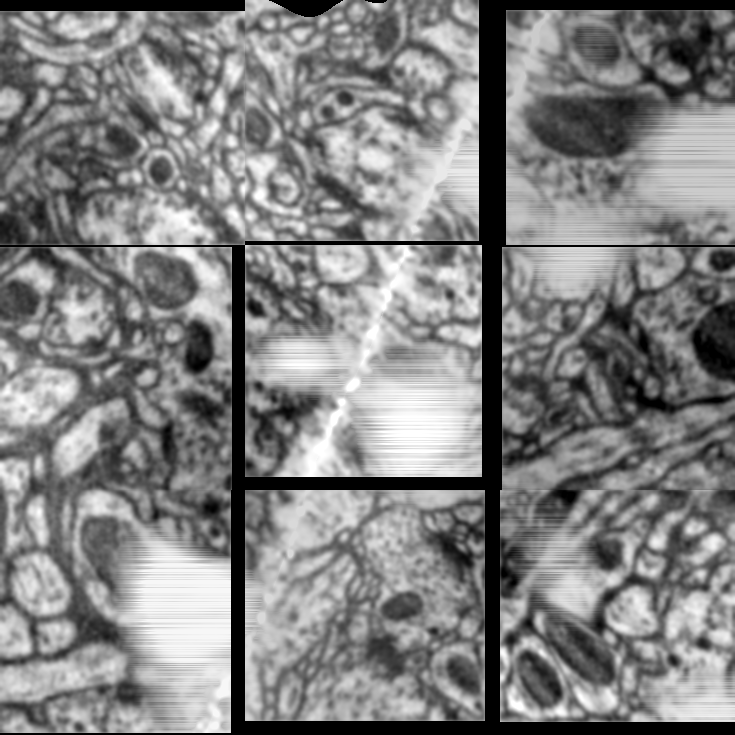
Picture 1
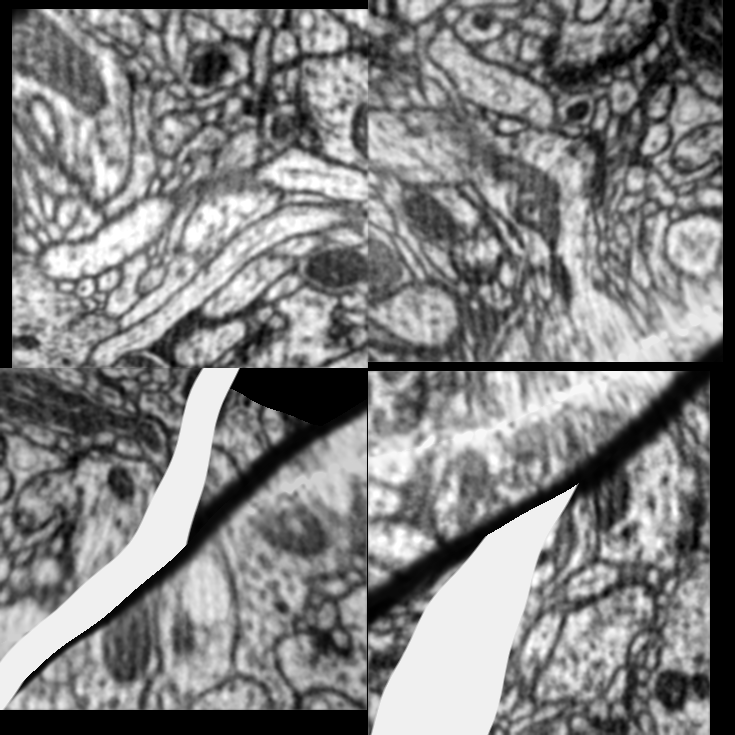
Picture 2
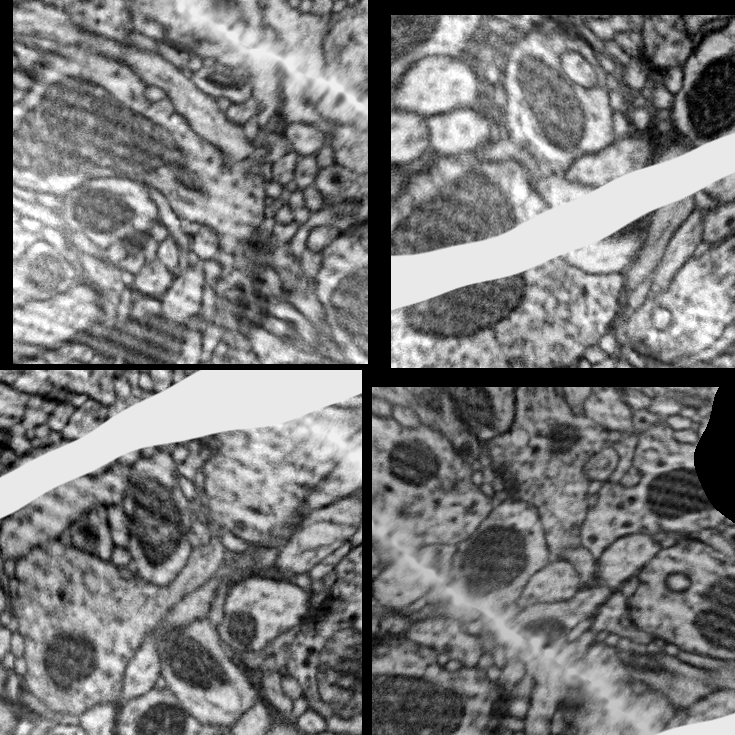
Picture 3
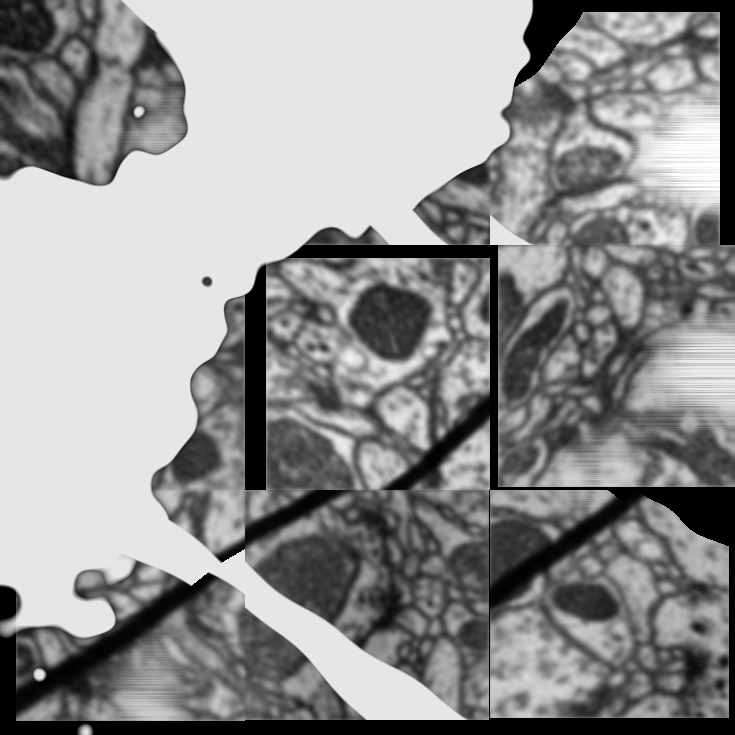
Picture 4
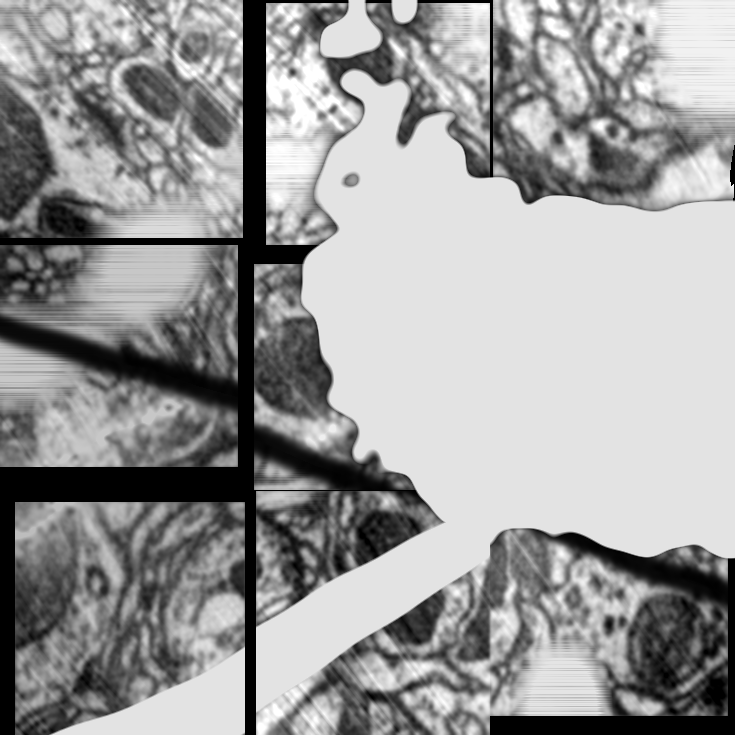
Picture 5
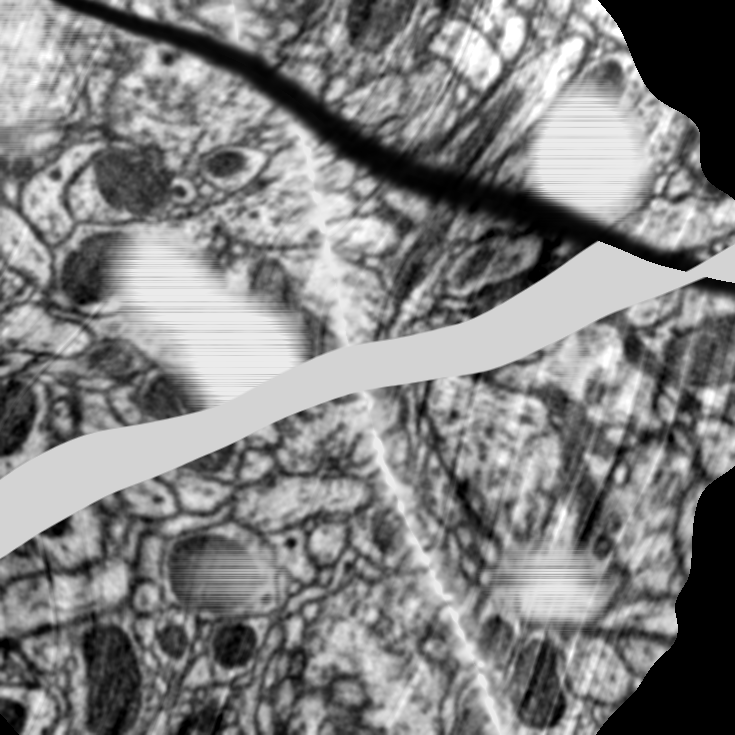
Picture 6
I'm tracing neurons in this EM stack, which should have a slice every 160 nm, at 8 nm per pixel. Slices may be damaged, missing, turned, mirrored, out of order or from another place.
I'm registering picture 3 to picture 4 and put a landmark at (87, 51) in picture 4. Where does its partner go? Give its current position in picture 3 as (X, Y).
(724, 203)

